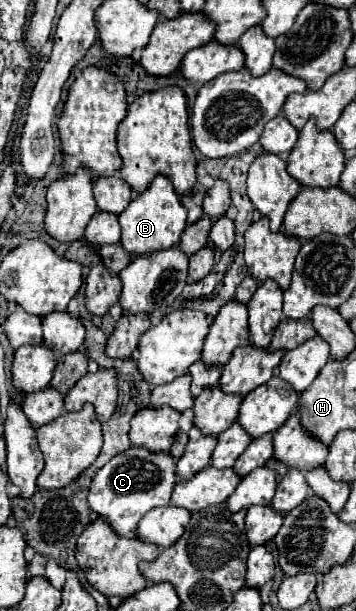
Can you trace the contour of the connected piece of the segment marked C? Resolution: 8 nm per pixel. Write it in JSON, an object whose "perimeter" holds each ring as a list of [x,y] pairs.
{"perimeter":[[[131,446],[123,454],[117,454],[117,458],[111,458],[111,462],[107,462],[107,466],[103,466],[95,474],[87,494],[89,510],[103,518],[115,530],[115,534],[129,536],[131,532],[135,532],[137,522],[151,508],[169,504],[175,486],[173,466],[175,460],[169,454],[153,454],[145,448]]]}

